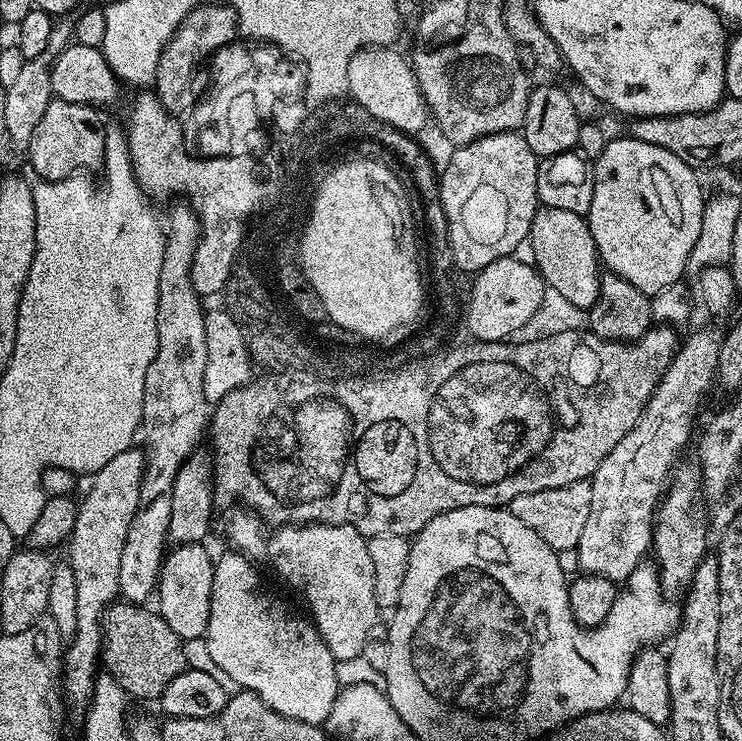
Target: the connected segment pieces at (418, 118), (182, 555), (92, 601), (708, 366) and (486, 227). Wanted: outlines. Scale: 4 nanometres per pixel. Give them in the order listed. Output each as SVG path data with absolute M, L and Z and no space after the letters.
M373 46L356 52L348 67L347 95L374 118L394 126L399 132L419 134L430 124L430 113L420 95L420 83L412 72L409 57L396 50L392 46Z
M178 544L165 555L164 564L160 568L160 582L158 585L158 611L166 626L174 630L180 639L191 642L205 635L208 631L208 619L210 618L210 590L214 586L214 556L207 552L204 544Z
M133 446L114 454L102 470L94 474L88 493L78 504L78 518L74 530L66 541L67 563L74 570L74 582L78 582L78 626L72 644L62 656L62 692L76 704L87 705L98 675L98 661L102 656L104 612L120 596L118 570L122 563L122 546L126 546L126 534L130 522L140 508L140 487L144 477L145 449Z
M704 328L701 332L686 337L685 340L683 337L682 343L677 347L676 355L661 376L656 392L648 399L648 404L638 418L634 430L630 430L630 434L626 434L626 438L622 438L622 442L618 442L618 446L614 446L614 450L606 454L596 473L590 477L592 481L590 518L586 518L582 538L578 538L574 549L574 557L576 556L577 562L584 567L581 569L585 573L623 582L649 555L652 525L658 501L663 497L666 485L669 483L668 471L692 436L692 415L699 410L700 399L711 388L712 380L714 384L717 379L718 352L722 350L723 341L724 332L720 330L715 332L712 328Z
M519 131L510 132L494 132L489 136L478 138L469 144L461 144L455 149L456 152L448 160L448 165L442 168L438 179L440 181L440 201L444 207L444 213L448 219L448 250L452 252L455 261L460 270L467 274L475 274L483 270L486 266L490 266L490 262L498 262L498 258L503 256L511 256L517 250L519 244L523 245L528 238L528 231L532 225L532 219L538 207L536 191L538 190L538 157L534 154L534 150L530 150L530 146L526 146L526 138Z

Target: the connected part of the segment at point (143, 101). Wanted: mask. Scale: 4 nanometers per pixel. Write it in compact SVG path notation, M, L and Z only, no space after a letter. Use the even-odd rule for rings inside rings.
M155 91L141 92L144 93L133 102L126 123L128 149L136 180L148 197L157 201L167 196L186 198L196 211L202 225L202 239L192 263L194 290L201 298L219 297L235 265L232 259L240 253L240 228L244 228L248 212L260 204L262 186L256 184L256 176L252 176L252 164L248 164L248 160L188 160L188 156L184 156L186 142L182 140L184 124L166 111L162 102L156 99Z

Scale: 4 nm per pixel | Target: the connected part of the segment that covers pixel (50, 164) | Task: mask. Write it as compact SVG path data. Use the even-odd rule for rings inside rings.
M53 99L46 106L42 120L34 126L34 134L26 149L35 174L42 180L65 180L67 176L83 173L101 163L104 158L104 133L106 124L100 121L95 107Z

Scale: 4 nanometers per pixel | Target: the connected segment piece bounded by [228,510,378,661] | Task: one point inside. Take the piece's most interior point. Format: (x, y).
(330, 564)

